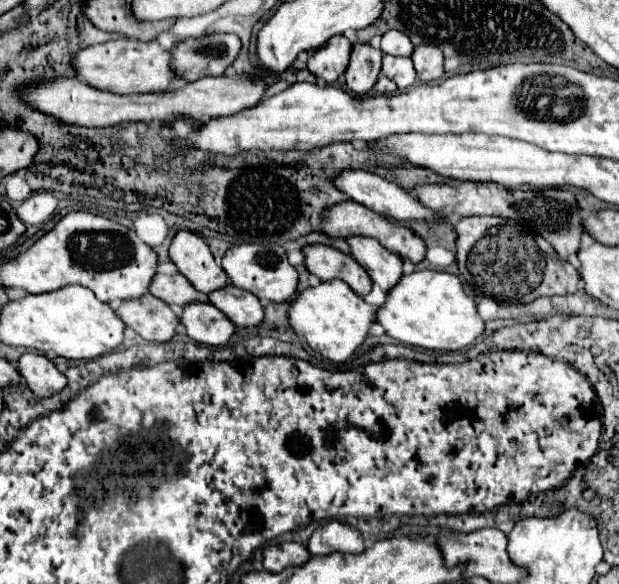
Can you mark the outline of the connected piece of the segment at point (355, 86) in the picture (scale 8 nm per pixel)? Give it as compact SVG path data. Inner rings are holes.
M358 43L352 49L350 55L350 65L346 69L346 85L348 89L352 89L356 95L364 95L368 93L374 83L378 81L382 69L382 51L366 45L366 43Z

